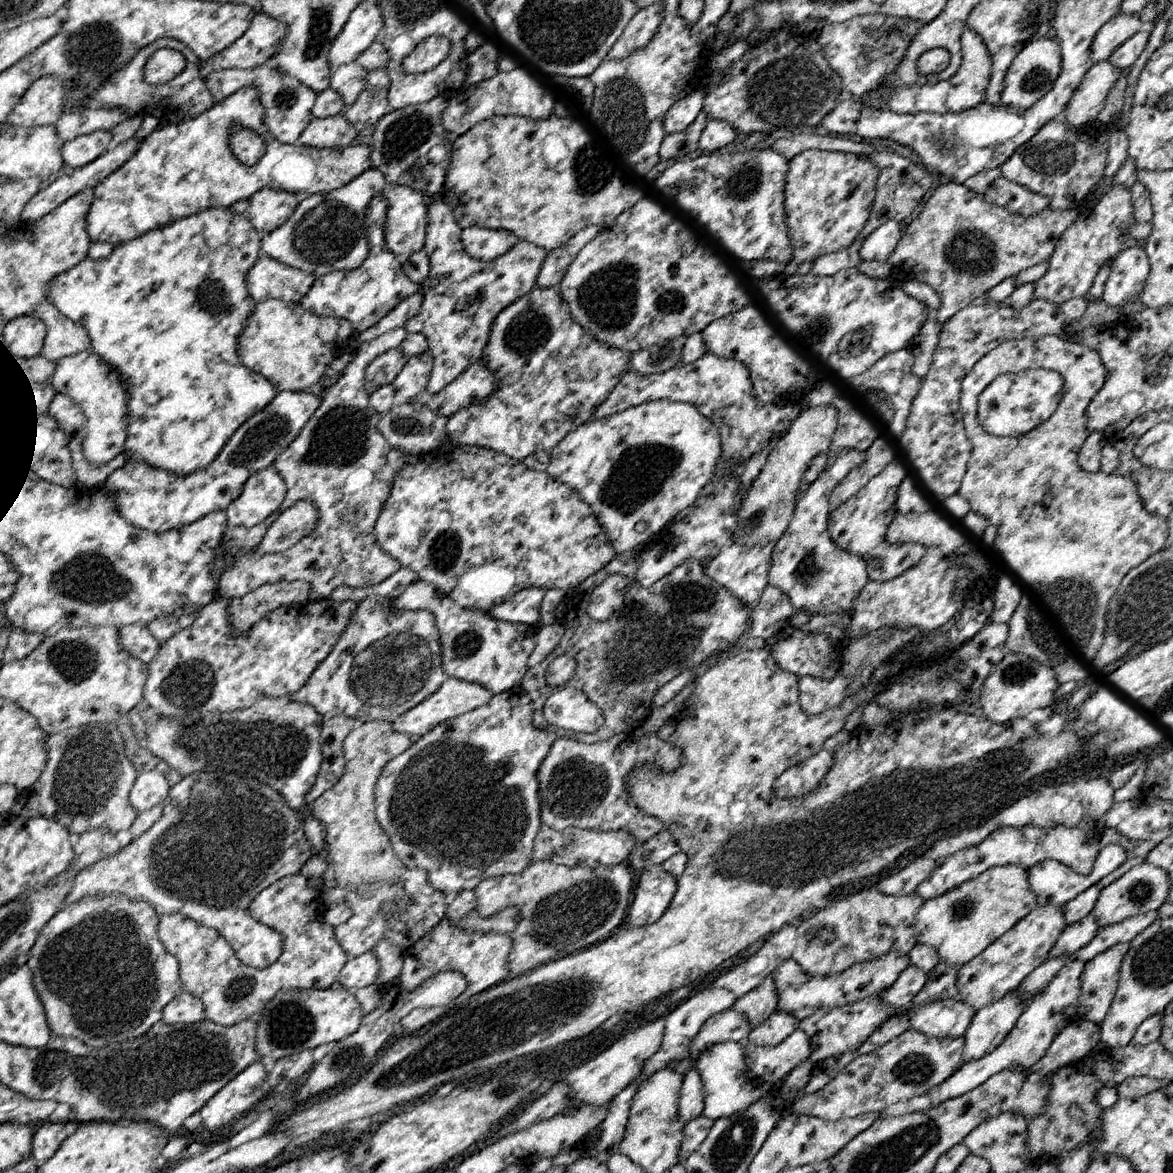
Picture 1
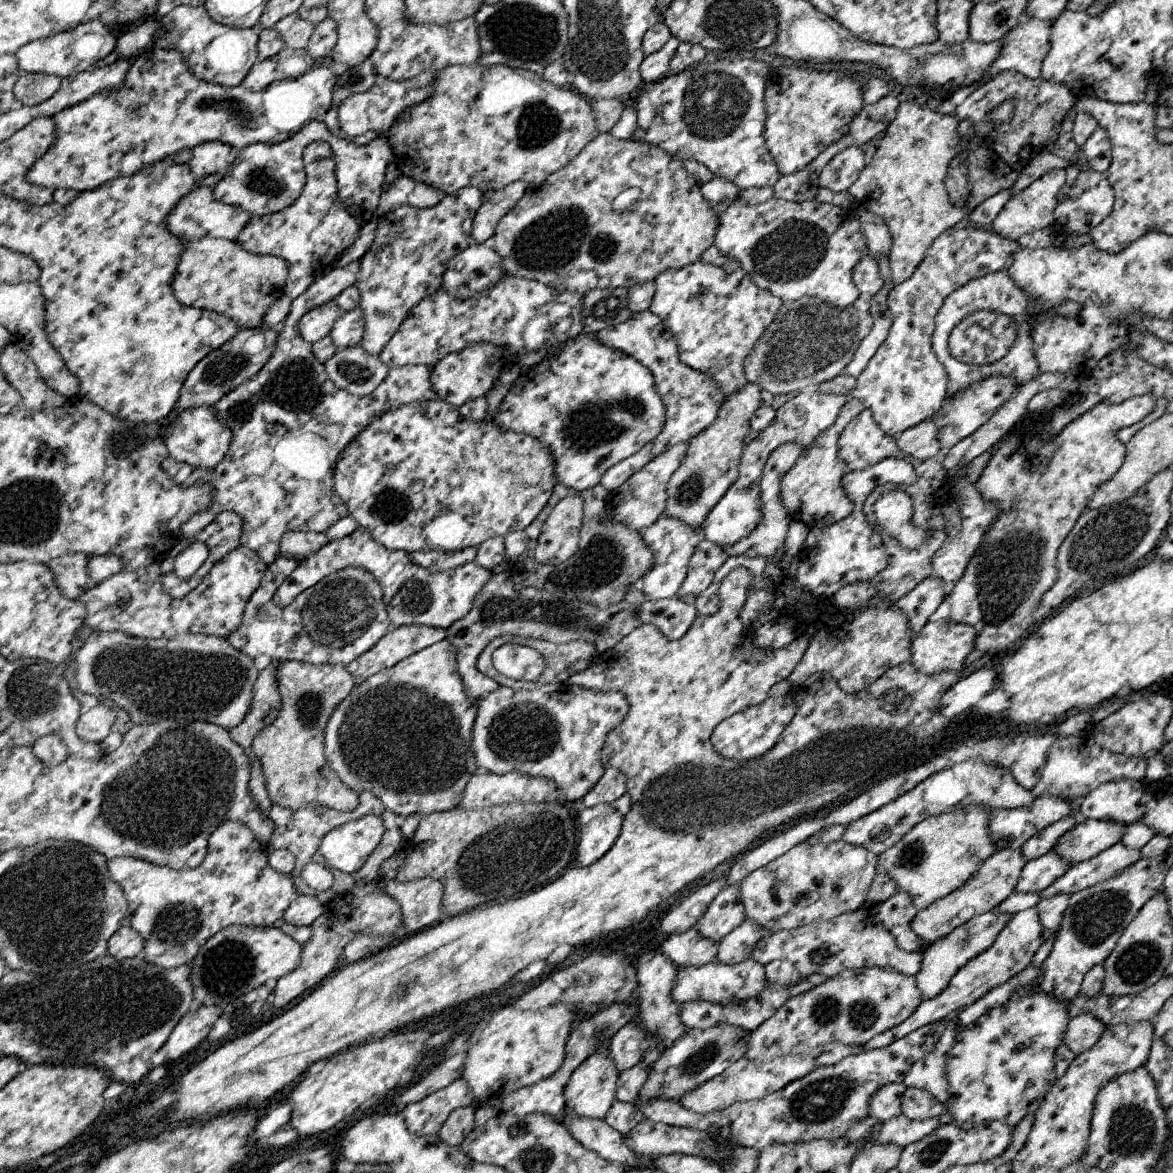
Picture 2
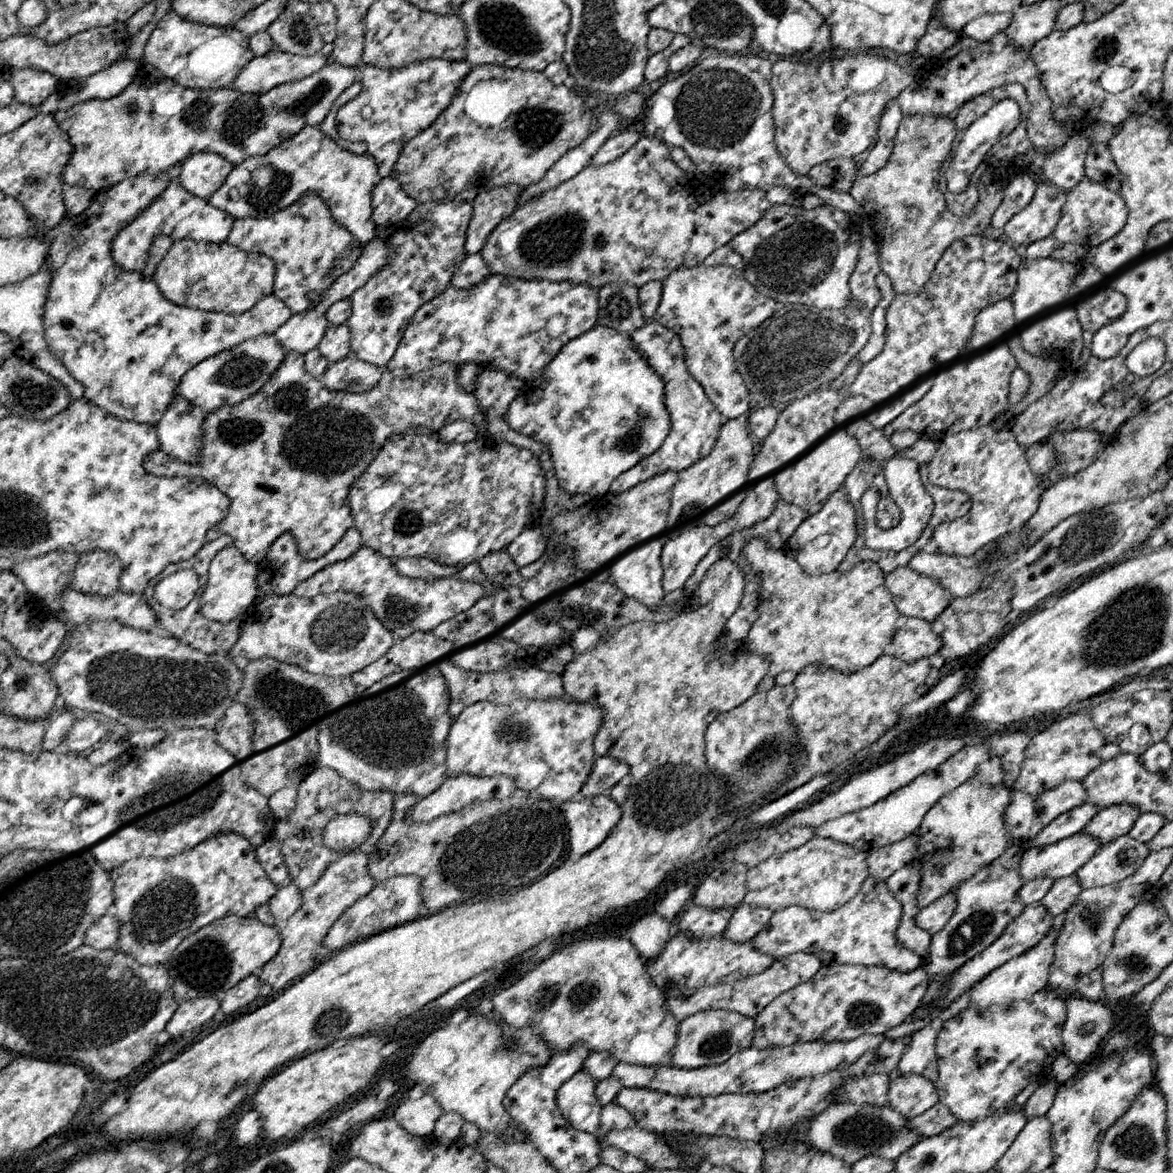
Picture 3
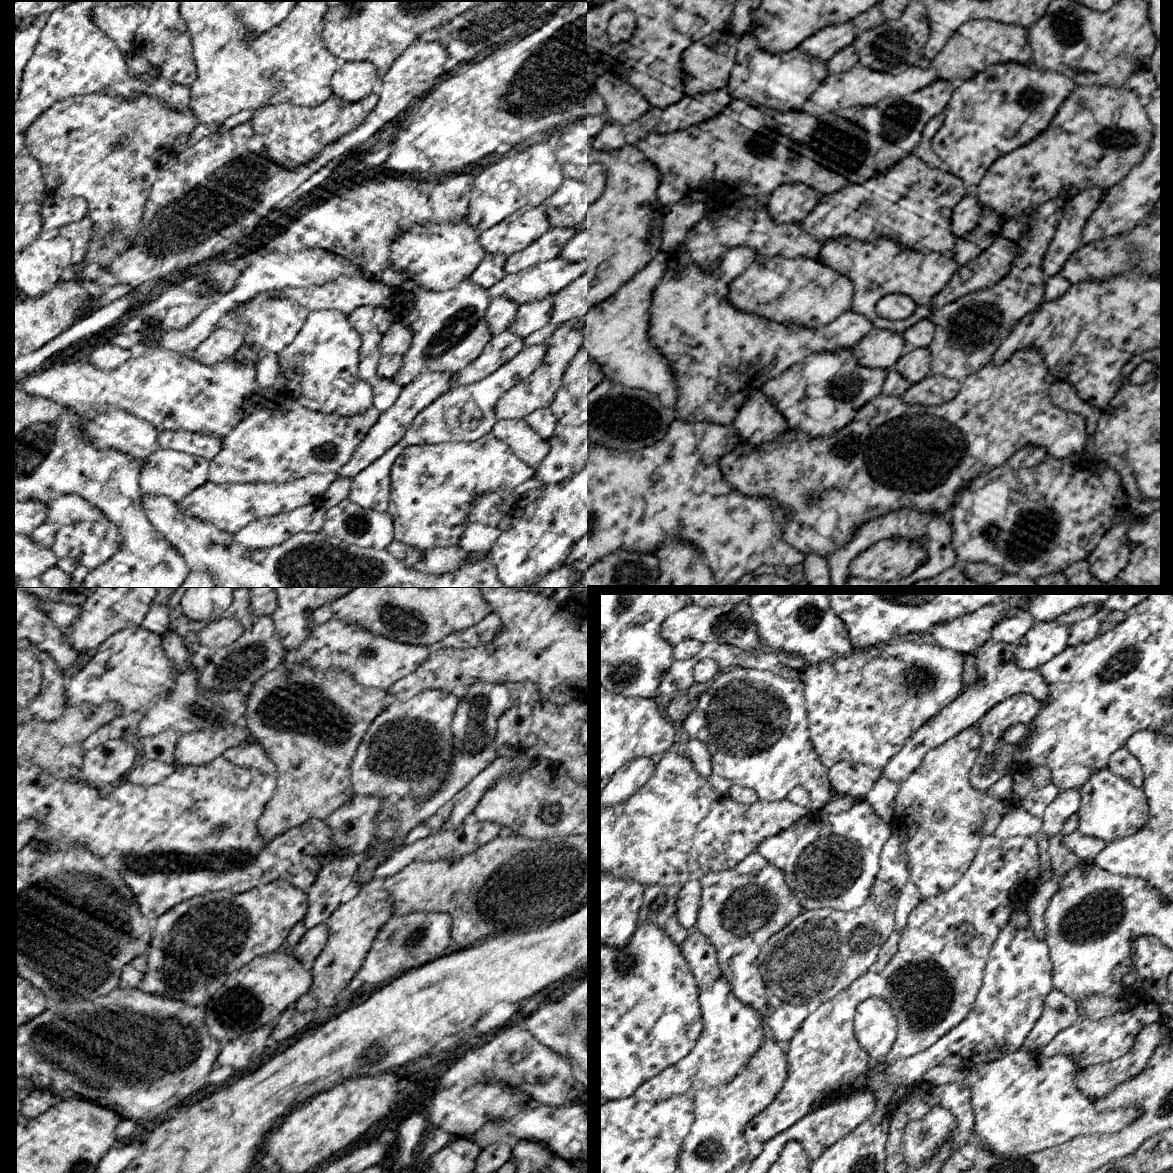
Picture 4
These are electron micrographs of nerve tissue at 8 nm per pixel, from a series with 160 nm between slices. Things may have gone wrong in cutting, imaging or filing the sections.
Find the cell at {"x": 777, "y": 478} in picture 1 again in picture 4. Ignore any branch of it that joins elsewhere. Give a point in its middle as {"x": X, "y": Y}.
{"x": 716, "y": 1147}

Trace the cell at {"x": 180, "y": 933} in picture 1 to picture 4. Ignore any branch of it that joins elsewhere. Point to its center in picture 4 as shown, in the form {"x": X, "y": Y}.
{"x": 200, "y": 943}

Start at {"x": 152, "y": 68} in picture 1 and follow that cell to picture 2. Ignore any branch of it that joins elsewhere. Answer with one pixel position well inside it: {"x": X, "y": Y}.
{"x": 68, "y": 54}

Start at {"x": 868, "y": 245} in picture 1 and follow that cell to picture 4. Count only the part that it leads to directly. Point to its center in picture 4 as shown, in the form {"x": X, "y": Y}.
{"x": 849, "y": 777}

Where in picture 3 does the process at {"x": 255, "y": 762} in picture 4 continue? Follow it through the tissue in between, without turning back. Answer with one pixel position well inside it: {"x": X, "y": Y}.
{"x": 235, "y": 734}

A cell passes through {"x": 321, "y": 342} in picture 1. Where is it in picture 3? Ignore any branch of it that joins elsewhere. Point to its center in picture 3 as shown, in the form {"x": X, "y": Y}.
{"x": 216, "y": 277}

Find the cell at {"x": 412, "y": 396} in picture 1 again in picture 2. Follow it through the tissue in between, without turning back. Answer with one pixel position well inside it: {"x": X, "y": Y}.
{"x": 349, "y": 330}

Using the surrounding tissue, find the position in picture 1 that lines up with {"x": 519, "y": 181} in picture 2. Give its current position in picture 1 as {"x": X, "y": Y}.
{"x": 576, "y": 228}

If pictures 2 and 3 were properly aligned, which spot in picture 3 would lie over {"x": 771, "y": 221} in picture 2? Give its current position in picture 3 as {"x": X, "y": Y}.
{"x": 774, "y": 227}

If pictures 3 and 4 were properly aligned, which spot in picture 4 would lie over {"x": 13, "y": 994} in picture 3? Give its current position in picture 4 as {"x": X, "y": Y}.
{"x": 62, "y": 1034}

